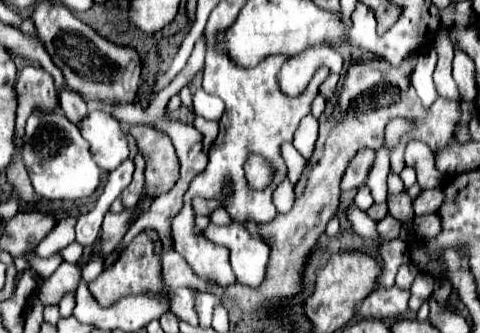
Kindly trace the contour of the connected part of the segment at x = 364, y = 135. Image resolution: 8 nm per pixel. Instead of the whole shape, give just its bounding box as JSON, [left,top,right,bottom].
[160,57,450,311]

